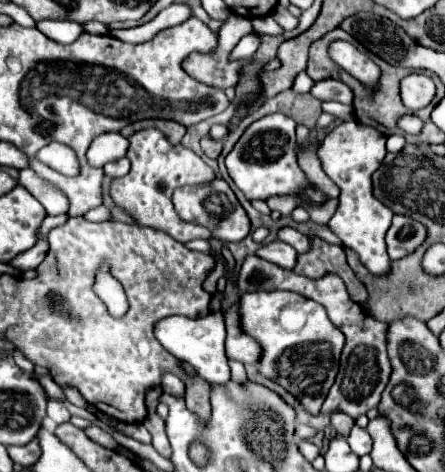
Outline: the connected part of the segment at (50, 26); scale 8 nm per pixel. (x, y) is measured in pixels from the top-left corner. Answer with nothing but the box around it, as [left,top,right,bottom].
[36,20,84,44]

